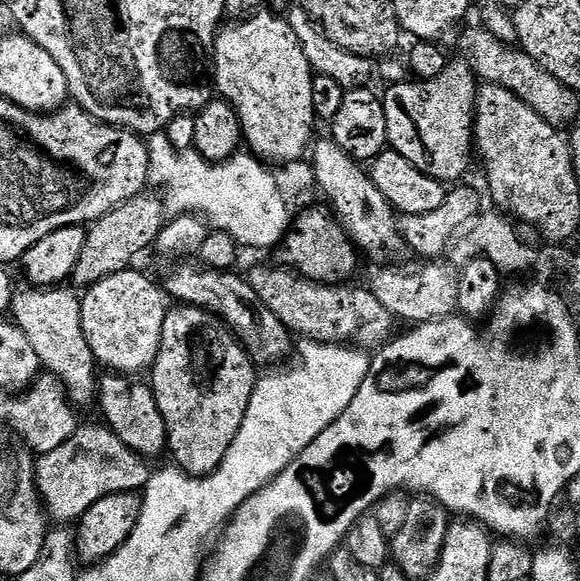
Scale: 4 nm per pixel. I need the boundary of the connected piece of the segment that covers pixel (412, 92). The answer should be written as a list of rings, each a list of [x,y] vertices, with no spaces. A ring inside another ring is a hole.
[[[448,63],[447,69],[432,80],[392,84],[381,92],[390,151],[409,158],[421,174],[444,182],[462,181],[459,179],[471,168],[471,152],[473,156],[475,99],[480,85],[470,64],[458,63]]]

